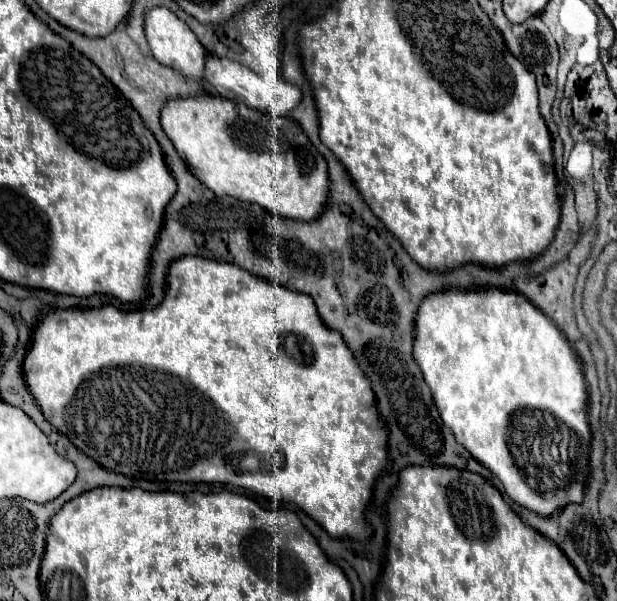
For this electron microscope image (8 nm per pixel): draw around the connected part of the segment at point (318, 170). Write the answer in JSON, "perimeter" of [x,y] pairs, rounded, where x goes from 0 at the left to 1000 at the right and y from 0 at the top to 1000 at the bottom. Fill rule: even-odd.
{"perimeter":[[[323,160],[274,166],[261,183],[261,210],[306,283],[352,326],[378,326],[384,333],[420,339],[455,363],[491,369],[507,369],[524,356],[533,333],[530,266],[524,266],[475,196],[433,193],[429,186],[423,190],[358,160]]]}

